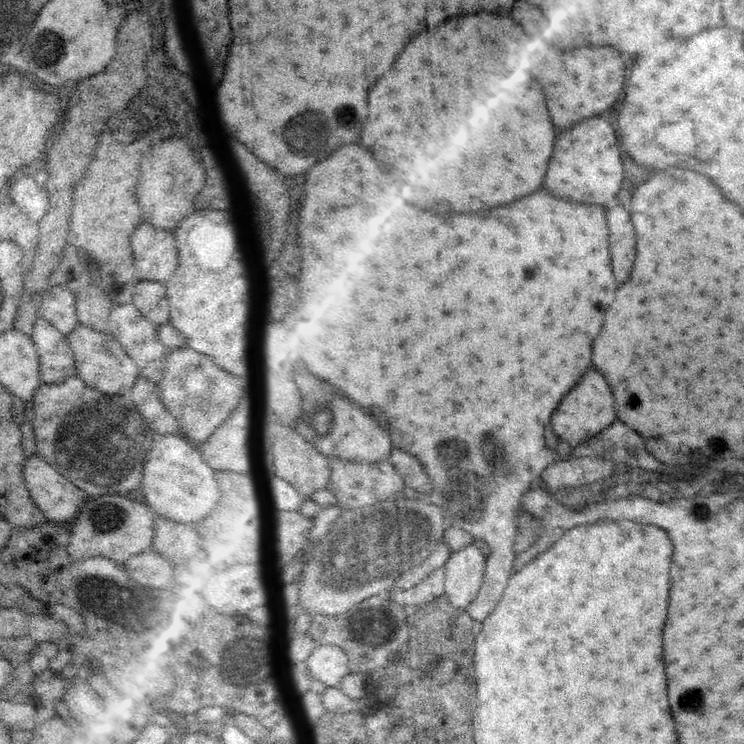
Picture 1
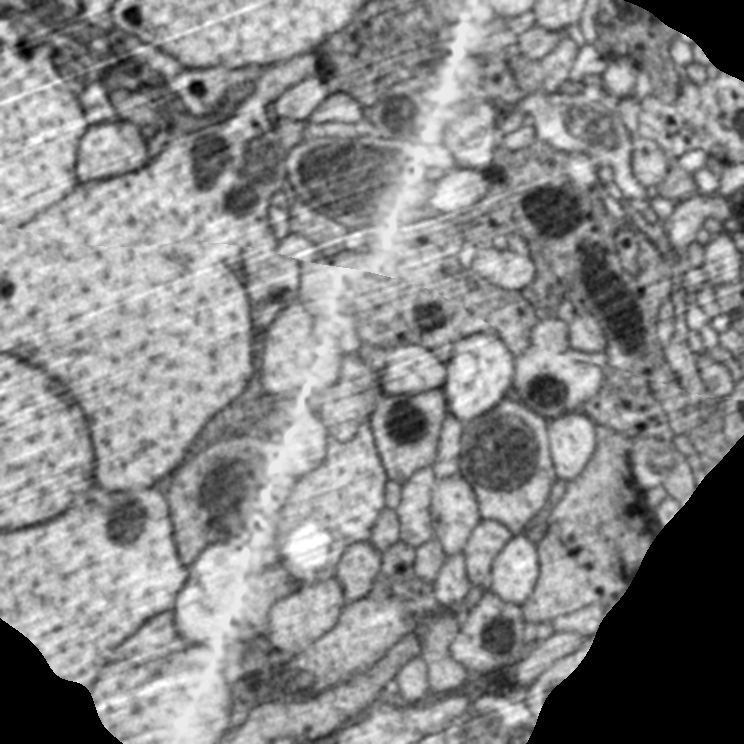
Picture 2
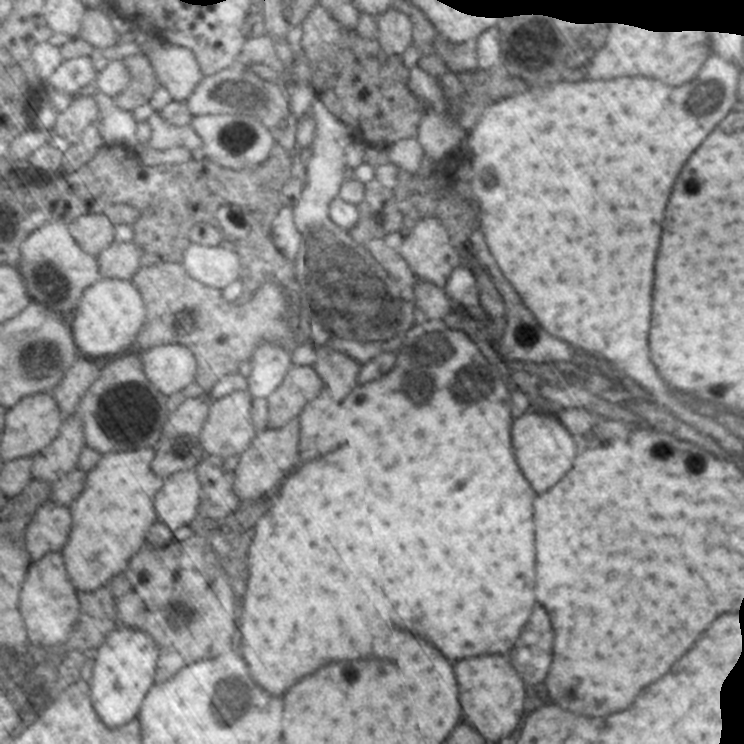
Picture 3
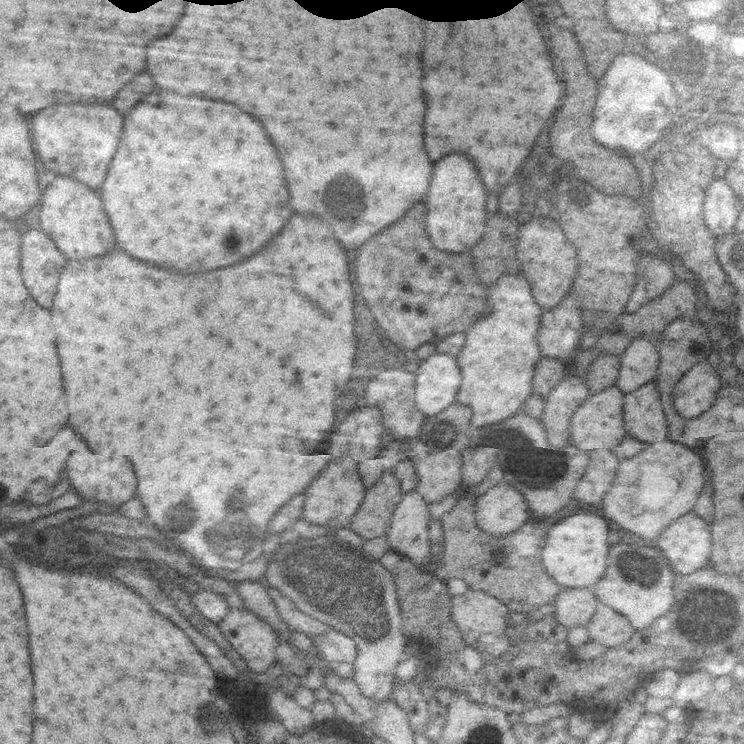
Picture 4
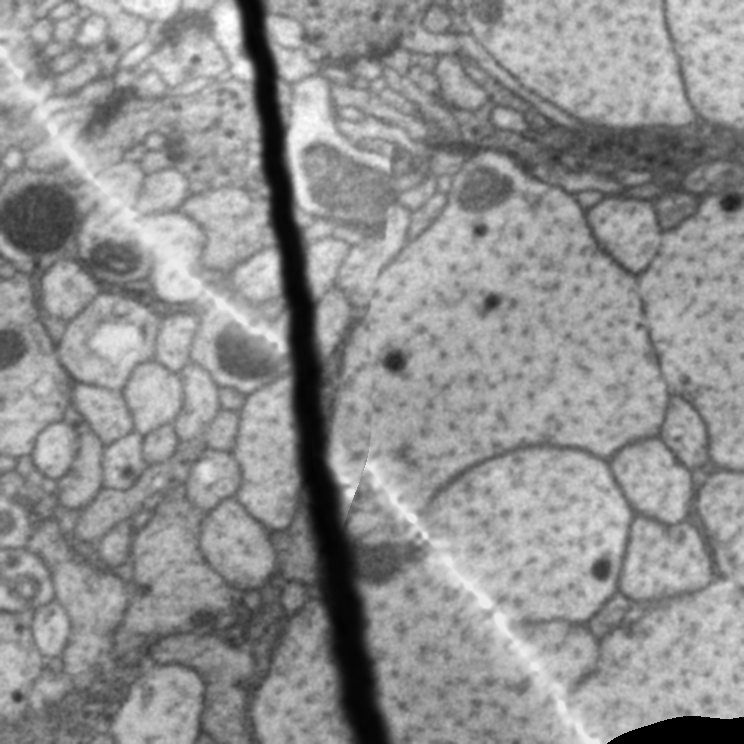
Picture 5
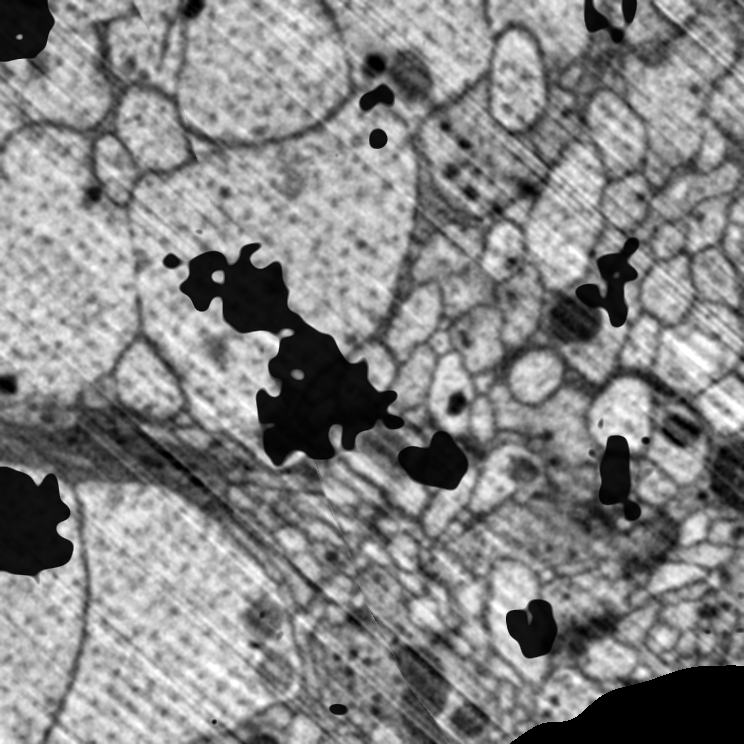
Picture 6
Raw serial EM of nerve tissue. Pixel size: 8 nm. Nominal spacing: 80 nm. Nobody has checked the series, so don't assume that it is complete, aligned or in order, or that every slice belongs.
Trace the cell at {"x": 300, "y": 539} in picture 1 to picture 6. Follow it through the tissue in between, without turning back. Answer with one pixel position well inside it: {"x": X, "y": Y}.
{"x": 561, "y": 421}

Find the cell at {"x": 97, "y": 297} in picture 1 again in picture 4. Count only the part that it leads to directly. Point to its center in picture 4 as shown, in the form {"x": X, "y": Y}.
{"x": 604, "y": 374}

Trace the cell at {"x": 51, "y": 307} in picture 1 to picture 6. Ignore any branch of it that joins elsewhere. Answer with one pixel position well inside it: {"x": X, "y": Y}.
{"x": 706, "y": 226}

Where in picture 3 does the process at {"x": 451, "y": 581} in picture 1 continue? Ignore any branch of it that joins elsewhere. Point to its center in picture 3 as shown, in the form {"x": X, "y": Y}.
{"x": 462, "y": 288}

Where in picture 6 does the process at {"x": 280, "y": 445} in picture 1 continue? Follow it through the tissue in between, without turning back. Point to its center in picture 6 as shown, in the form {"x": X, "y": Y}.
{"x": 412, "y": 381}

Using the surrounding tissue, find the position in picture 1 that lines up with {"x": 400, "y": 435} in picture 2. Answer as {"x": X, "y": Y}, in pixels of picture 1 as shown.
{"x": 204, "y": 391}

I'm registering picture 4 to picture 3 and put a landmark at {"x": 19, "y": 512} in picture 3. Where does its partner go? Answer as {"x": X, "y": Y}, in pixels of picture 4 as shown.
{"x": 587, "y": 334}

